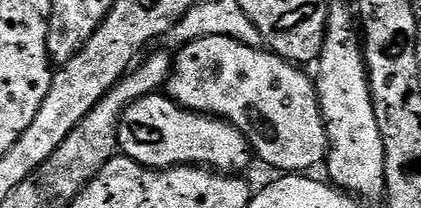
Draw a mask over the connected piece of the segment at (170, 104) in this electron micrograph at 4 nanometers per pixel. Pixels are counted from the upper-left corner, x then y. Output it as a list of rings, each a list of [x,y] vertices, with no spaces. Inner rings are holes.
[[[160,92],[147,94],[124,110],[119,149],[123,157],[133,158],[153,170],[166,170],[170,166],[203,166],[236,176],[254,162],[252,148],[238,128],[221,118],[188,110]]]

